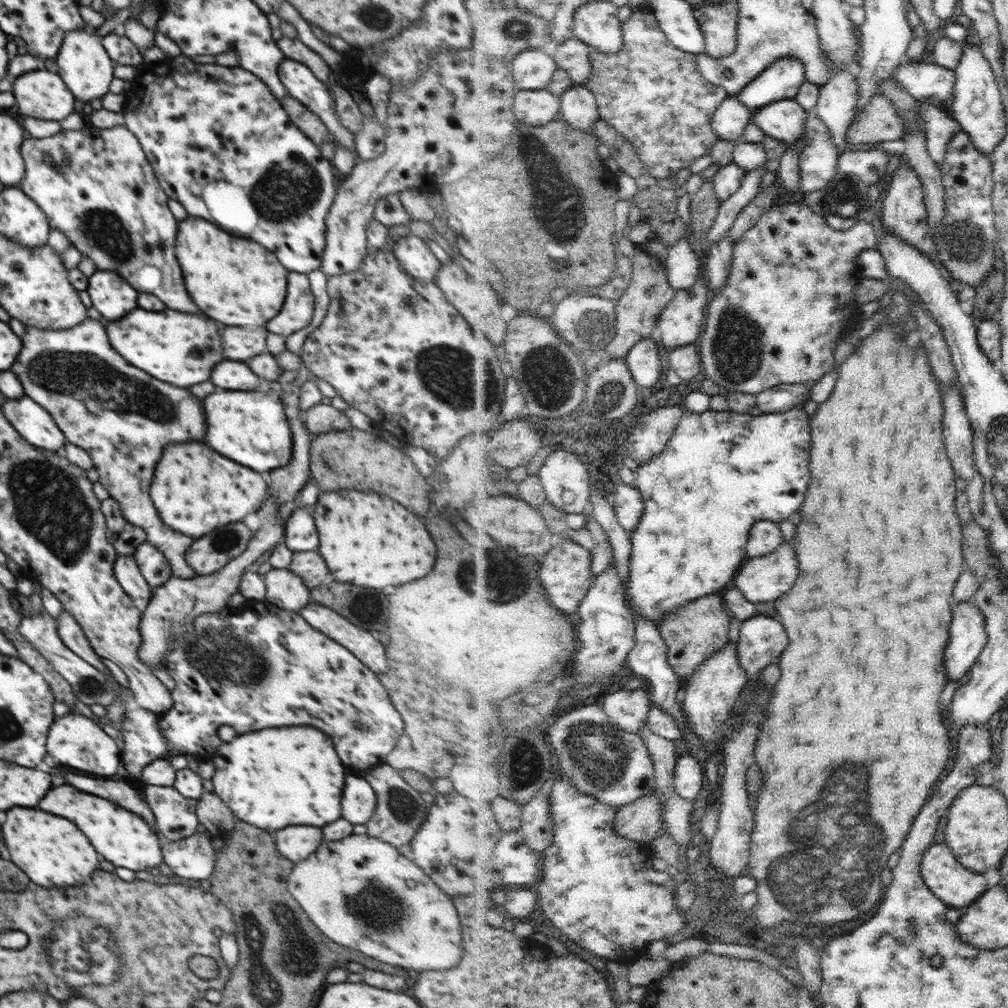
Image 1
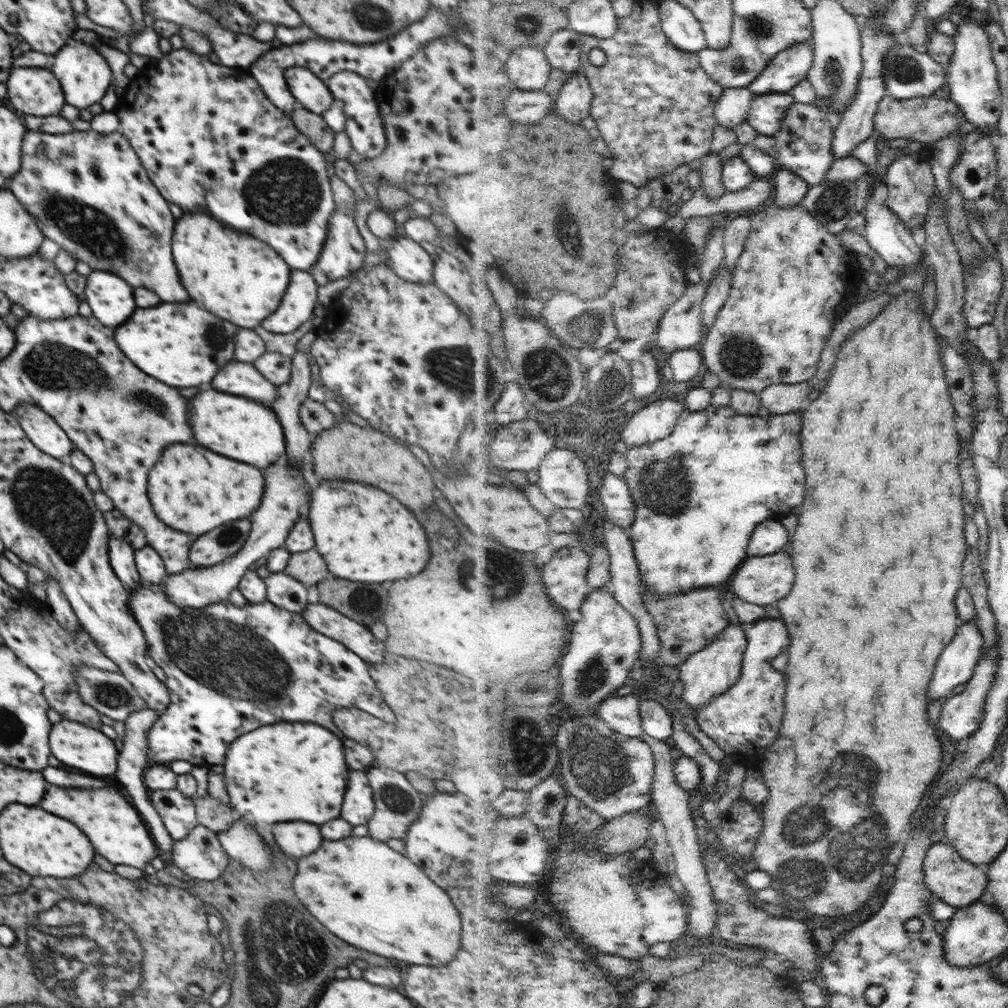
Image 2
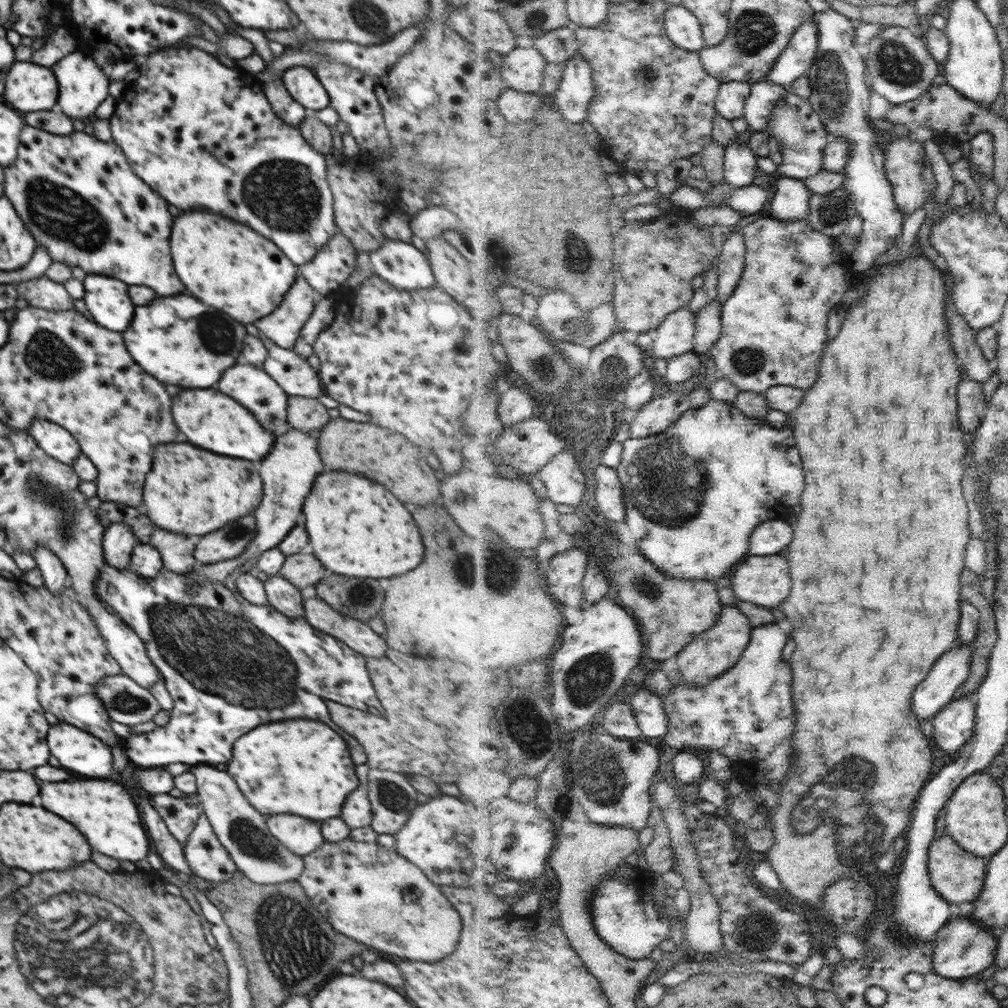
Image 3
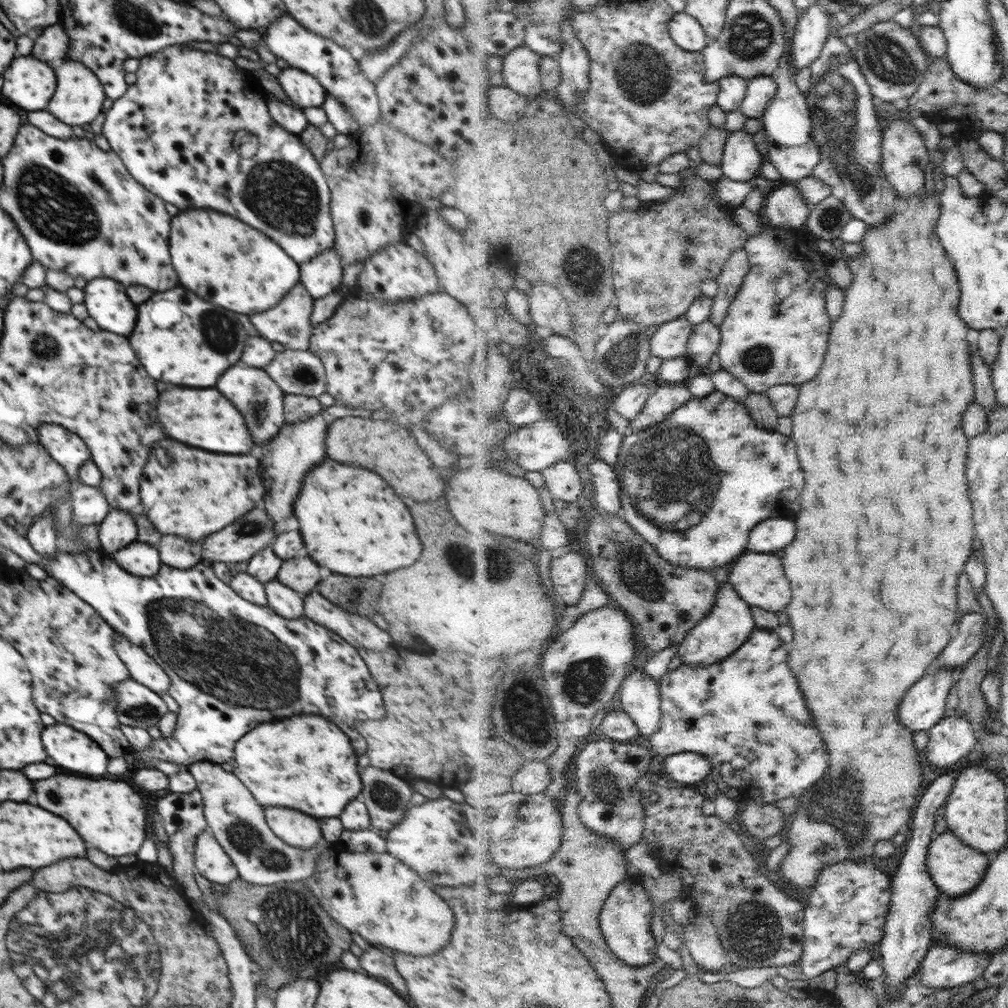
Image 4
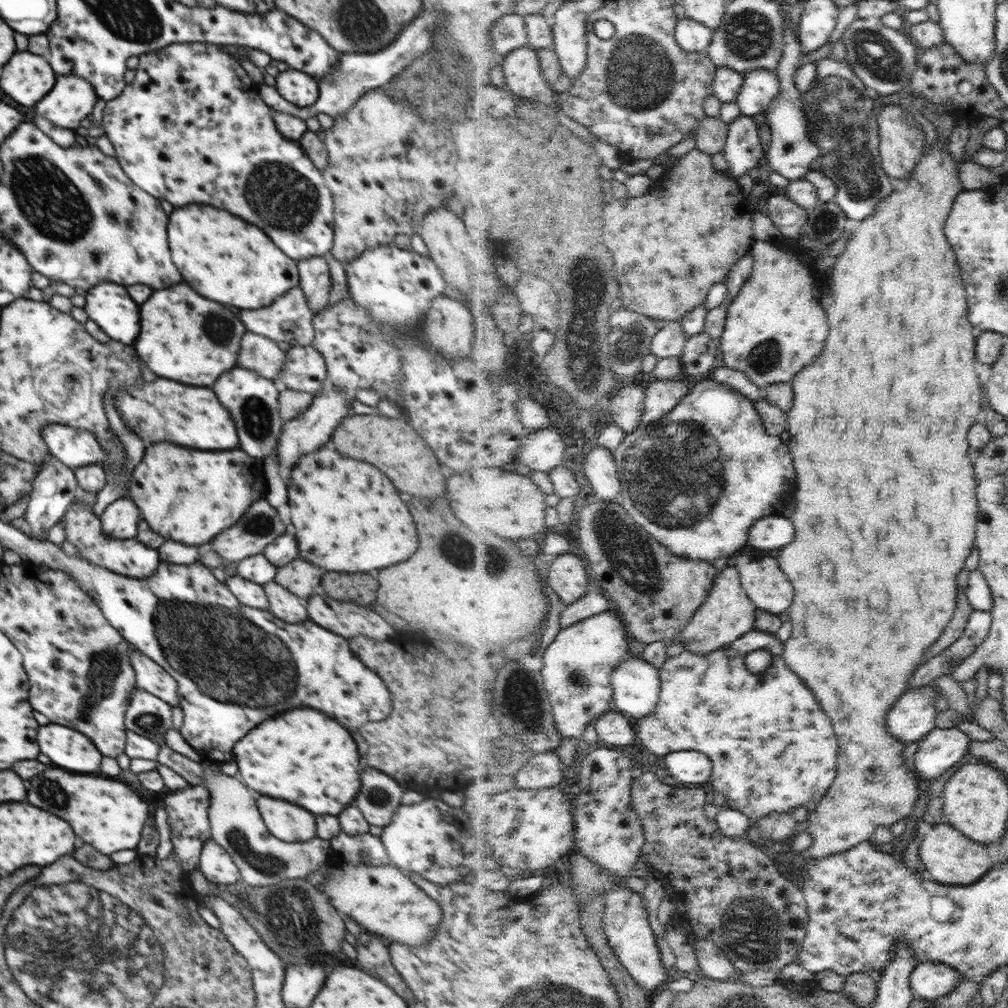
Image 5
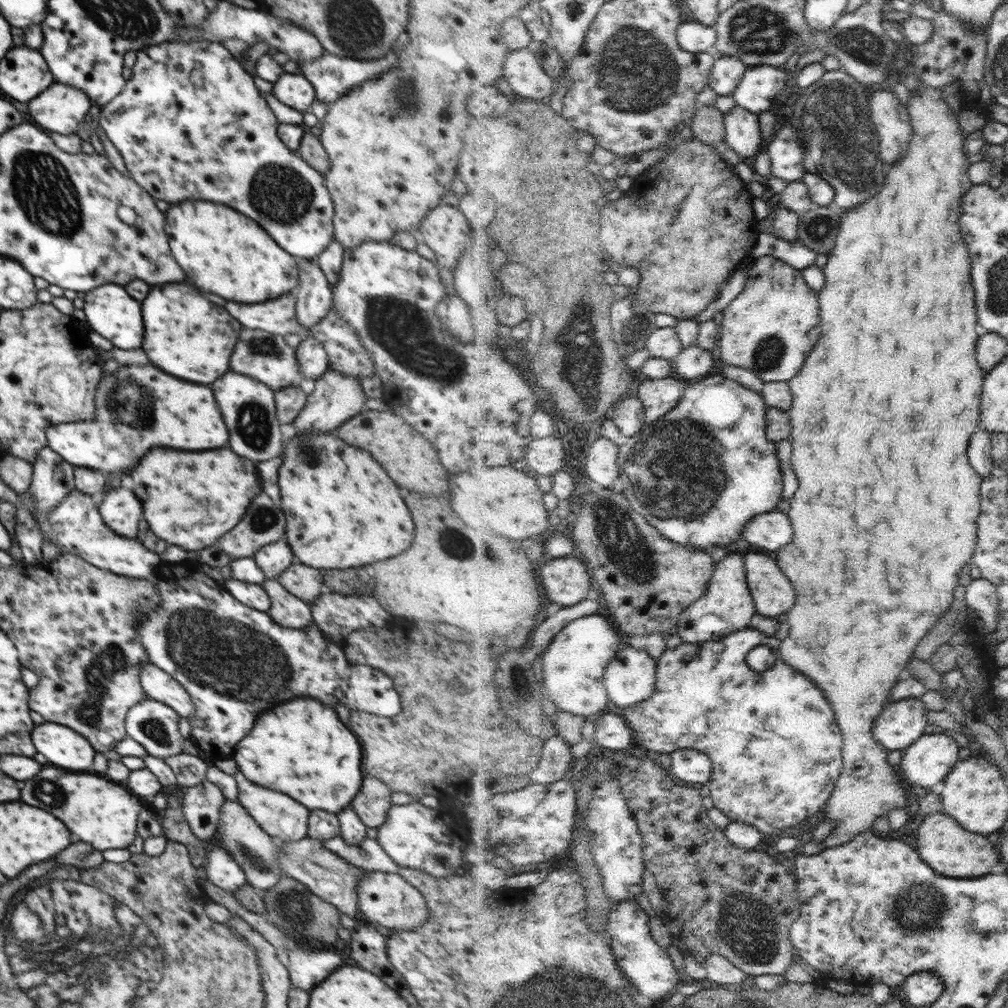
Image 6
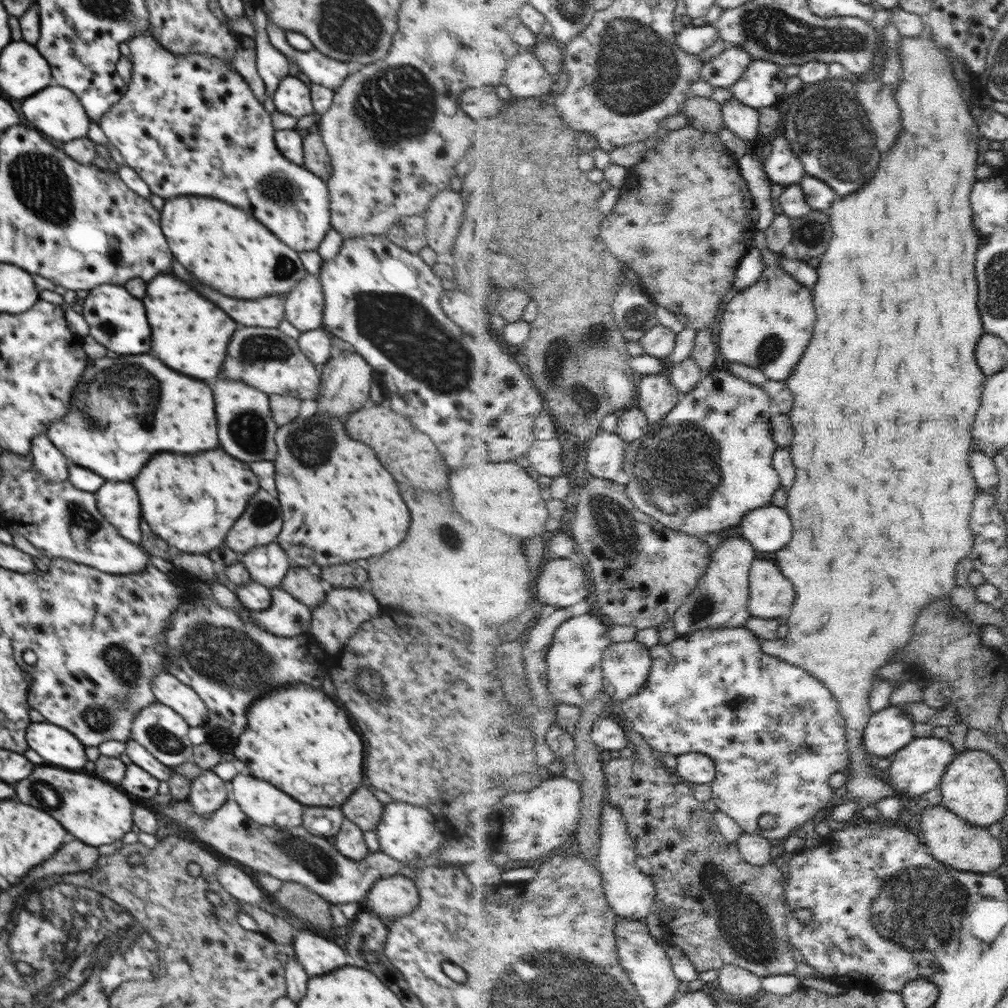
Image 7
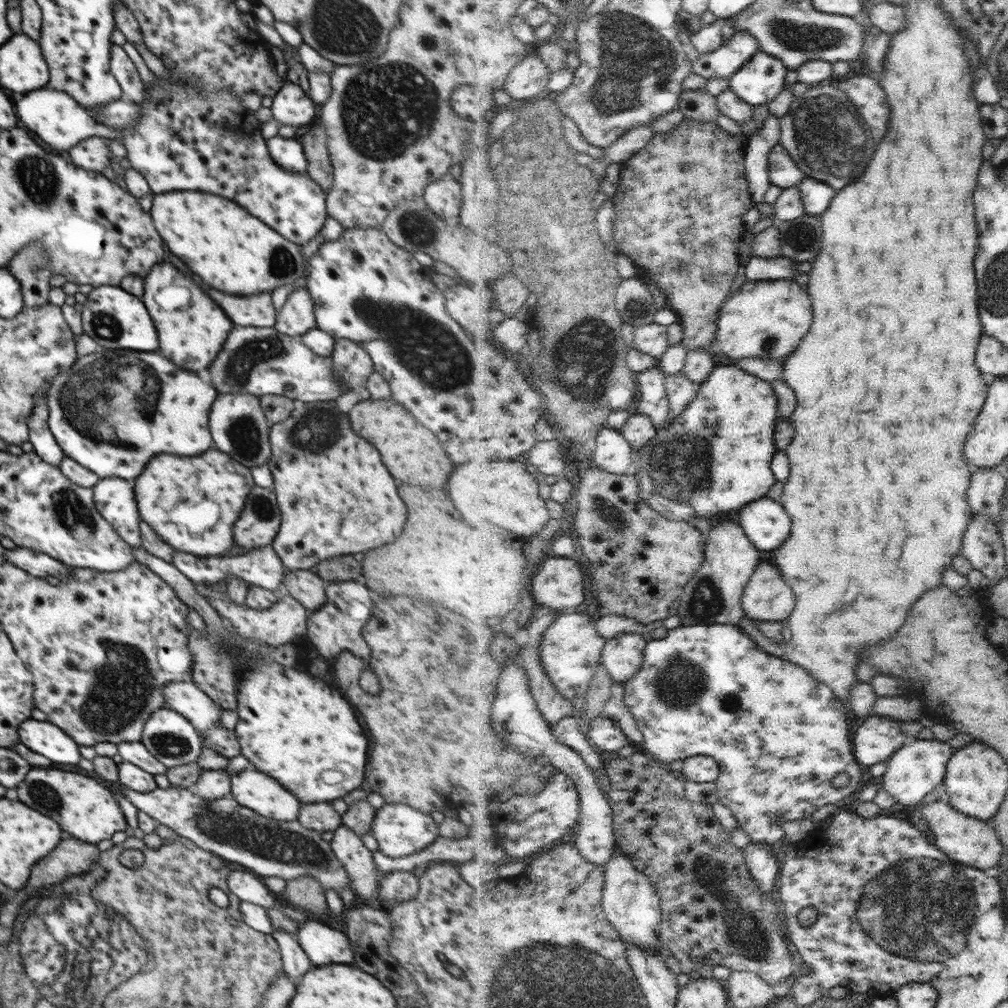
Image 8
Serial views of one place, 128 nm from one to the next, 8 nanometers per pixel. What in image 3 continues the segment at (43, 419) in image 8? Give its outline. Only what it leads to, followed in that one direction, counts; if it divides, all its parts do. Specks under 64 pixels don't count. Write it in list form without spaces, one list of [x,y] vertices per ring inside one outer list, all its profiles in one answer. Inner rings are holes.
[[[39,546],[32,552],[32,557],[42,573],[44,586],[49,588],[54,596],[59,596],[59,592],[68,585],[67,570],[60,559],[45,546]]]

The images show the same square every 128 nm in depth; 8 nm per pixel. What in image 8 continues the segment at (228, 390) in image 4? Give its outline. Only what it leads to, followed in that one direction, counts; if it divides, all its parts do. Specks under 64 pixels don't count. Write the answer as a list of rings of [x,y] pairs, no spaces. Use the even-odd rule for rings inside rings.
[[[250,393],[220,394],[210,412],[210,432],[216,448],[248,468],[263,465],[271,457],[270,425],[262,412],[259,397]]]

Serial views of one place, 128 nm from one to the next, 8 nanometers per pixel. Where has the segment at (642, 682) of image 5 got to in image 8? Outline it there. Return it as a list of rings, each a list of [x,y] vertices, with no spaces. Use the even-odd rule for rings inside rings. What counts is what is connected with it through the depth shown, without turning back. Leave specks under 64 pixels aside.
[[[624,633],[608,639],[603,663],[614,676],[615,682],[626,684],[643,669],[649,642],[644,635],[637,633]]]

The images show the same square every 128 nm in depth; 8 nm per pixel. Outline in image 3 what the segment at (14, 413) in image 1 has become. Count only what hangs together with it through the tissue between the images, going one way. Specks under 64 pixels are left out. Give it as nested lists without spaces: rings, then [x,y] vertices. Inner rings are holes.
[[[34,419],[28,433],[48,456],[62,464],[72,466],[74,459],[82,454],[78,441],[70,432],[49,419]]]

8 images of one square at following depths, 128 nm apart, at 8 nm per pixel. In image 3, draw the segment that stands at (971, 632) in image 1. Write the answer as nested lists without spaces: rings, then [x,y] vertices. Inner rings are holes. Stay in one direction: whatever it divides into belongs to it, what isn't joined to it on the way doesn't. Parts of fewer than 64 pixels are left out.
[[[973,644],[950,648],[938,660],[928,680],[918,684],[918,692],[914,696],[914,710],[920,720],[933,719],[953,702],[956,690],[970,674],[972,646]]]

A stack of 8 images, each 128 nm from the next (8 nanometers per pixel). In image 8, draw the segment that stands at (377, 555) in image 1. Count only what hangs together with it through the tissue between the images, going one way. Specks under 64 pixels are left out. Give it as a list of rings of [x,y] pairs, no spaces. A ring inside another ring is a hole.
[[[326,400],[313,403],[304,402],[302,408],[292,410],[292,415],[288,419],[270,425],[271,457],[266,463],[273,476],[275,495],[277,496],[277,503],[281,511],[281,525],[270,546],[272,546],[276,554],[280,557],[286,572],[309,570],[312,566],[317,566],[319,562],[328,560],[334,556],[356,554],[356,552],[366,552],[366,550],[372,550],[372,548],[380,548],[384,544],[390,544],[402,532],[402,526],[406,522],[406,506],[404,506],[404,502],[400,500],[400,496],[396,492],[394,478],[390,476],[390,472],[386,470],[386,466],[380,462],[378,450],[372,444],[368,444],[366,440],[362,440],[360,436],[356,436],[350,430],[350,424],[348,422],[348,414],[340,412],[334,400]]]

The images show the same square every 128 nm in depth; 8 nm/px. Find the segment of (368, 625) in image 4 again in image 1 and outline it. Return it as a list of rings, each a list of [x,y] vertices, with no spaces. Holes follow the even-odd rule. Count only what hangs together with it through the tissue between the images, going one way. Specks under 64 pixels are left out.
[[[310,602],[299,613],[312,628],[340,643],[378,676],[389,670],[385,648],[370,632],[360,629],[333,609],[318,603]]]

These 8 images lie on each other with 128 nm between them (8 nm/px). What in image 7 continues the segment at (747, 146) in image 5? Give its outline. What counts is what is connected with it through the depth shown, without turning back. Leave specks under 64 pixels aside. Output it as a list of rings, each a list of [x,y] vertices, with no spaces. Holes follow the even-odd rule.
[[[734,97],[723,104],[727,128],[752,145],[761,133],[761,109],[744,104]]]

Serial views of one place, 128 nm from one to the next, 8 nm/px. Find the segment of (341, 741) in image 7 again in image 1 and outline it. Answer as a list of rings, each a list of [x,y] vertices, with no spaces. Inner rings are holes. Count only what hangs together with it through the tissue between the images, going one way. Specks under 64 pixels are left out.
[[[296,726],[296,728],[264,728],[260,732],[248,732],[244,736],[234,738],[232,742],[223,742],[218,748],[218,752],[214,752],[214,756],[210,759],[215,766],[214,774],[211,778],[212,791],[221,798],[226,806],[235,814],[240,821],[247,822],[255,827],[264,828],[264,830],[280,830],[286,826],[296,826],[296,824],[304,824],[304,826],[326,826],[333,823],[334,820],[340,818],[340,796],[342,796],[342,788],[344,788],[344,776],[346,770],[340,762],[340,758],[336,756],[336,750],[332,746],[332,742],[328,742],[330,738],[326,734],[322,734],[316,728],[306,728],[306,726]]]

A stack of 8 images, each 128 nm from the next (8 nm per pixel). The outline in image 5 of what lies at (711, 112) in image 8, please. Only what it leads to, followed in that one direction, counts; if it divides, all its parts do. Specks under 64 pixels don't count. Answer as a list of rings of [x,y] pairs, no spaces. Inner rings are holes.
[[[707,116],[699,128],[696,137],[697,148],[710,155],[724,154],[730,135],[730,125],[722,118]]]

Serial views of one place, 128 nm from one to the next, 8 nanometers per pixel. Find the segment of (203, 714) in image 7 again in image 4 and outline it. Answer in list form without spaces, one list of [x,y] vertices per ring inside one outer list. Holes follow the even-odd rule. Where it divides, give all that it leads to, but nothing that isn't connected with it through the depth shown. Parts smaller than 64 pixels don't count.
[[[115,632],[114,651],[127,666],[131,680],[159,695],[169,692],[172,681],[141,646],[128,642],[128,639],[124,638],[122,634]]]

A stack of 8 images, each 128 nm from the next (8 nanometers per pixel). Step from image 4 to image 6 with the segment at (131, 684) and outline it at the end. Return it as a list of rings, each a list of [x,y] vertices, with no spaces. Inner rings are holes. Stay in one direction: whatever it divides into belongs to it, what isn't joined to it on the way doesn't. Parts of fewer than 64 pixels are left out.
[[[153,698],[140,699],[127,712],[125,729],[128,737],[137,740],[146,754],[164,760],[185,752],[185,739],[178,731],[179,714]]]

